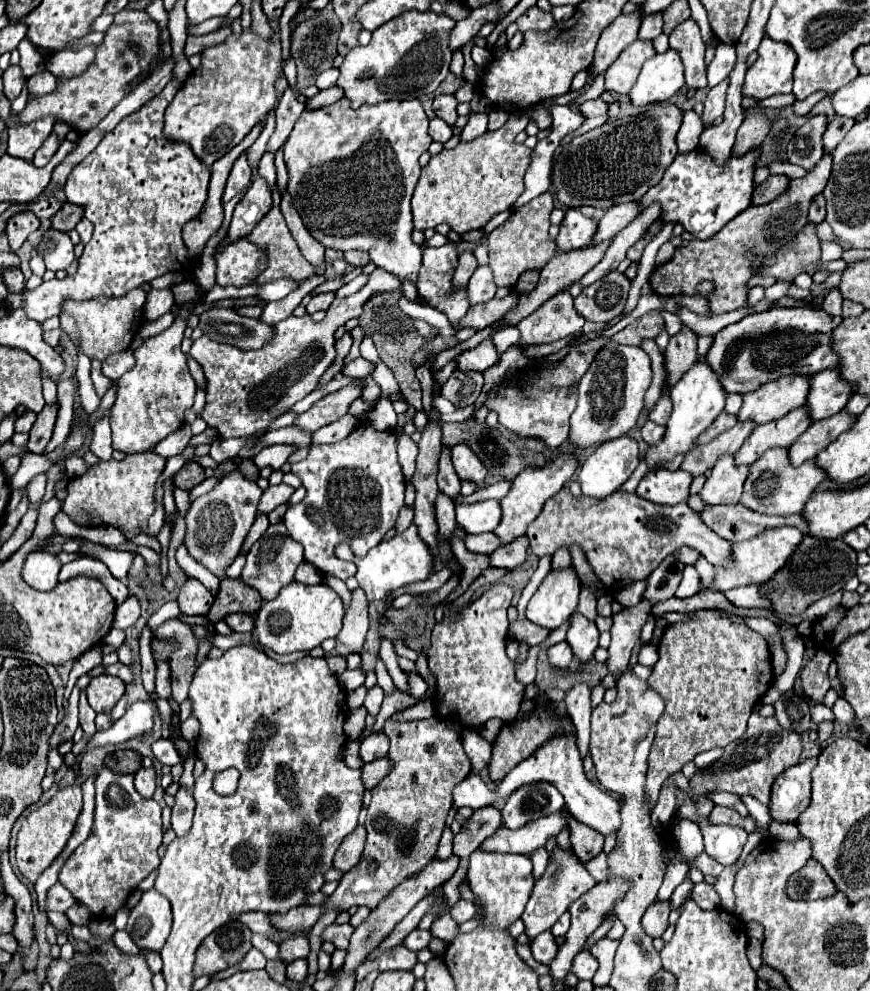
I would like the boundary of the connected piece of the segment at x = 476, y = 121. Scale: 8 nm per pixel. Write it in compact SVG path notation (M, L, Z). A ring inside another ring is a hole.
M471 114L461 130L461 142L469 142L487 132L487 114Z

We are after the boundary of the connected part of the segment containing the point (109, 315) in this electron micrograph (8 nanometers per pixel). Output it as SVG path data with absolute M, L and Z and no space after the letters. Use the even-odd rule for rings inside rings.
M135 288L119 298L99 296L99 298L91 298L91 300L83 300L83 302L65 302L63 312L77 320L81 350L89 358L105 360L107 356L129 348L131 340L135 338L135 334L139 332L139 326L143 322L143 304L145 304L145 292L141 288Z

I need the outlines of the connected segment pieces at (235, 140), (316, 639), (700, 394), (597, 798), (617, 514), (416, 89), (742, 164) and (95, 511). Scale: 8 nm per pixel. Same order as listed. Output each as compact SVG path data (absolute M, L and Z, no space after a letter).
M269 20L269 26L273 30L271 38L261 38L253 28L249 28L243 30L241 36L231 34L225 42L213 48L205 48L201 52L201 66L191 72L183 88L175 94L175 98L165 110L165 136L179 142L187 142L195 156L207 166L211 166L231 148L235 148L255 124L267 122L269 112L277 104L275 82L281 76L281 28L279 20Z
M291 582L281 590L281 594L273 602L265 602L257 620L255 632L257 640L271 648L277 654L291 654L299 650L313 650L327 638L337 638L343 620L343 602L335 590L329 586L317 584L307 586L299 582Z
M705 360L695 362L693 370L689 370L689 374L685 374L685 378L681 378L681 382L671 388L671 400L673 412L665 424L665 436L661 438L661 442L649 446L645 454L645 462L649 468L657 464L663 466L671 462L677 454L689 454L695 448L695 440L699 438L699 434L705 432L725 408L725 392L721 390L717 378L713 378L713 370L709 370Z
M553 738L553 742L547 742L545 746L541 746L541 750L537 750L537 754L529 756L527 760L523 760L521 764L517 764L501 782L499 792L501 796L511 796L517 788L533 784L533 782L549 782L553 784L561 796L565 798L565 806L567 810L583 824L587 824L589 828L597 830L603 836L609 834L617 834L621 828L621 816L619 816L619 802L617 798L609 796L607 792L603 792L599 786L591 784L583 772L583 762L577 750L577 740L575 738Z
M563 488L545 502L541 514L529 524L527 538L531 552L539 558L551 556L557 548L569 548L571 544L581 546L593 574L611 592L617 592L629 582L645 580L681 546L699 550L713 566L719 568L729 568L733 562L733 544L713 534L707 526L701 526L699 514L685 502L661 506L625 490L615 490L609 498L597 500L589 496L575 498L569 488Z
M409 10L377 28L371 42L351 50L339 68L341 74L337 86L351 102L351 108L385 100L411 100L435 92L449 74L451 54L447 38L453 26L455 20L449 16L437 16L435 12L419 14L417 10Z
M697 146L691 152L677 154L673 164L665 170L665 176L645 198L641 198L639 212L653 202L661 204L659 220L663 224L681 224L689 234L695 234L699 240L707 240L709 236L717 234L731 218L741 214L745 208L751 206L753 194L753 174L757 168L761 152L759 148L749 150L743 156L731 156L723 166L715 164L715 160Z
M143 452L131 454L125 460L117 462L99 462L91 466L83 476L69 480L69 494L63 502L63 512L79 524L79 526L115 526L123 528L125 532L147 530L147 520L155 512L155 482L165 468L165 458Z

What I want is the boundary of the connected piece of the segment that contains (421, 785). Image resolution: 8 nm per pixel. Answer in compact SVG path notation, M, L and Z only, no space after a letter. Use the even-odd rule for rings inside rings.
M387 718L383 732L391 740L387 758L393 762L391 772L371 788L371 804L367 808L367 840L359 864L345 874L337 890L327 896L323 906L297 906L286 914L269 914L271 923L290 932L311 929L327 909L347 911L352 906L375 910L403 880L419 874L437 852L447 812L453 804L453 788L471 772L469 758L461 746L461 734L449 730L443 718L397 722Z

